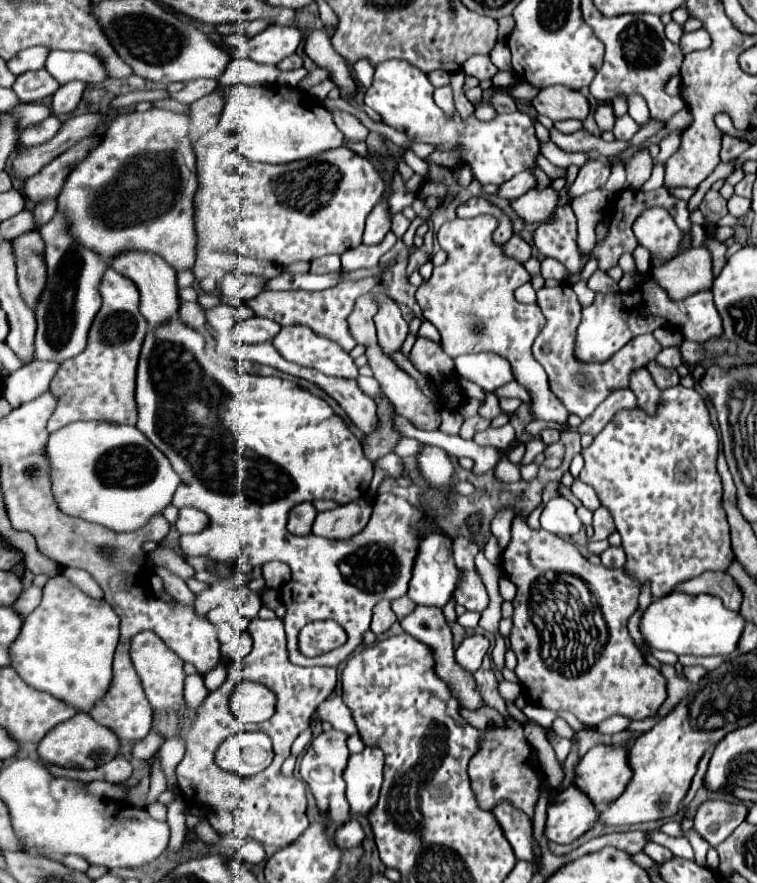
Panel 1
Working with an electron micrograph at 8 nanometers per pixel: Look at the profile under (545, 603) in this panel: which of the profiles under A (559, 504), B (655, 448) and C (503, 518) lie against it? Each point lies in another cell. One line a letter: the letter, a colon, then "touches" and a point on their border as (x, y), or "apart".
A: touches (555, 534)
B: touches (630, 577)
C: touches (509, 535)

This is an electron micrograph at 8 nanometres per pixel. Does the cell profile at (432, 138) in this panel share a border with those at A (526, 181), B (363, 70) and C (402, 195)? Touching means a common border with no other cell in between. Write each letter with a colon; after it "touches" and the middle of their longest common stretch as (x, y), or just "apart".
A: touches (512, 176)
B: touches (372, 78)
C: apart

